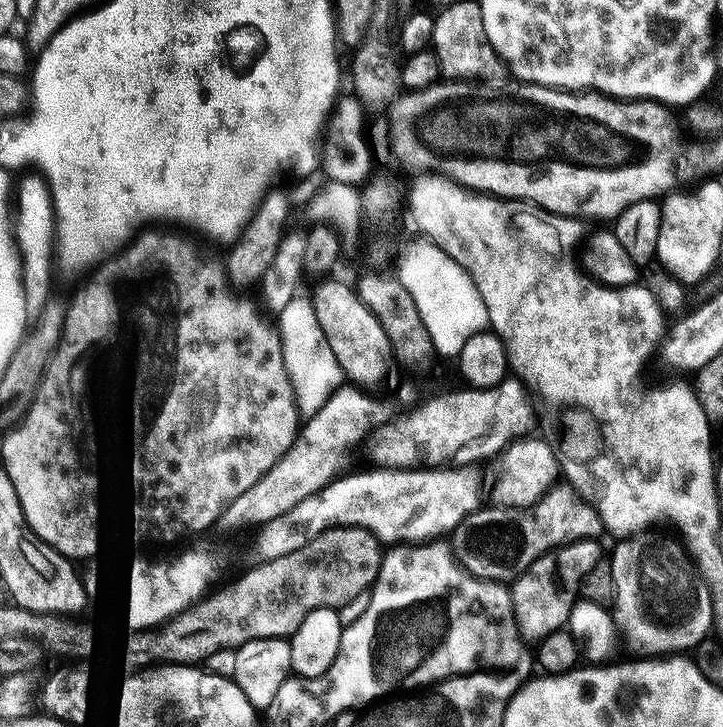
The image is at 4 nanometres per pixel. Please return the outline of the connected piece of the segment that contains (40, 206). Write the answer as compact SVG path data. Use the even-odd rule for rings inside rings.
M25 173L26 175L18 186L18 194L14 196L14 217L12 220L13 239L16 241L17 252L20 254L21 273L23 280L23 296L26 298L26 314L30 320L35 319L45 304L52 296L50 280L52 278L52 256L54 260L54 249L56 246L56 217L55 206L53 204L52 192L49 183L43 175Z

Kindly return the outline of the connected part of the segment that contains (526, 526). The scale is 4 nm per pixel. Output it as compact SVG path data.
M567 482L553 484L551 490L523 514L510 514L509 509L499 506L487 507L473 512L454 536L454 552L461 565L485 579L515 581L542 554L576 540L591 540L605 531L597 505L585 500Z

